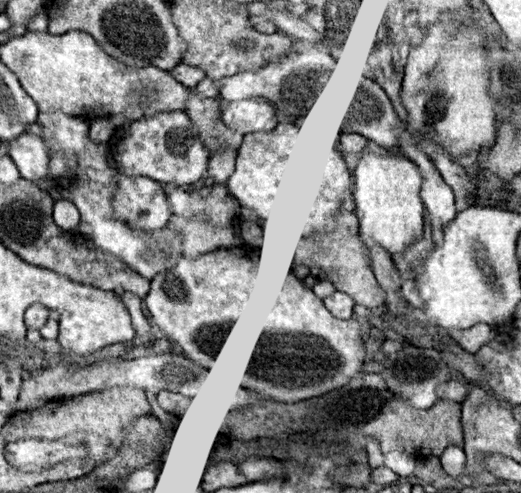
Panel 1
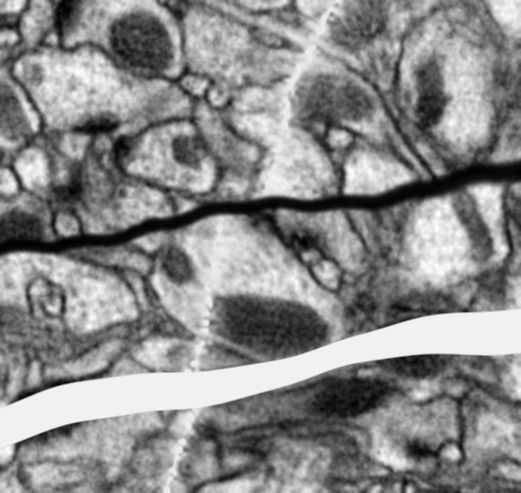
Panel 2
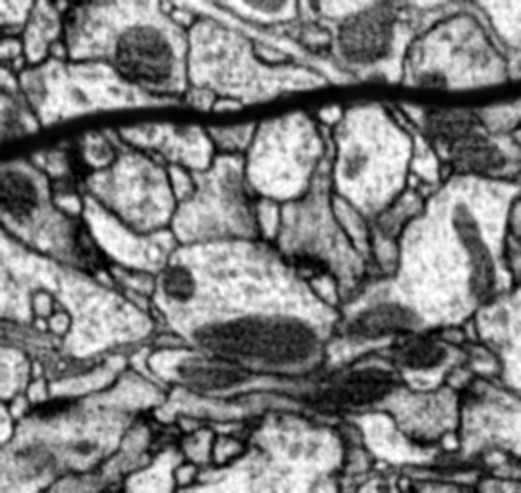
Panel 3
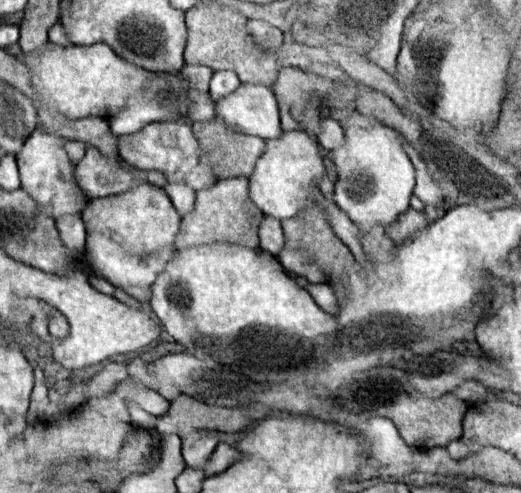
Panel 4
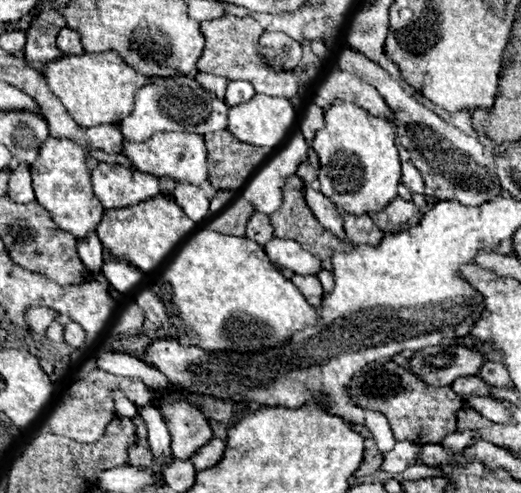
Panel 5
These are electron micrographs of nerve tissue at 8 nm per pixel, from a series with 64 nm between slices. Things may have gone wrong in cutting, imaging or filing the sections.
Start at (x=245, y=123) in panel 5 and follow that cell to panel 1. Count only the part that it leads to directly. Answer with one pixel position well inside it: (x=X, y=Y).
(x=243, y=118)

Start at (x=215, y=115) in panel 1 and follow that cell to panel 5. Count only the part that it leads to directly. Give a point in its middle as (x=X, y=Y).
(x=233, y=166)

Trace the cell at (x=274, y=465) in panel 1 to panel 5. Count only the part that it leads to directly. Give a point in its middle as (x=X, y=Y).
(x=212, y=453)

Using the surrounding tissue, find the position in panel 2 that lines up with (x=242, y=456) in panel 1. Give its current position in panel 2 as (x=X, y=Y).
(x=227, y=449)

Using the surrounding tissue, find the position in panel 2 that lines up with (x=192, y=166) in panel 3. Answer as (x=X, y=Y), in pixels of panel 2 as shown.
(x=193, y=190)

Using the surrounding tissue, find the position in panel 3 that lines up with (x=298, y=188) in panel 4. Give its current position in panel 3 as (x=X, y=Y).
(x=295, y=168)

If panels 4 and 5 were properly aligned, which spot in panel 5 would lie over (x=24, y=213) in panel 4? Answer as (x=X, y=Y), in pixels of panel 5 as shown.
(x=39, y=224)

